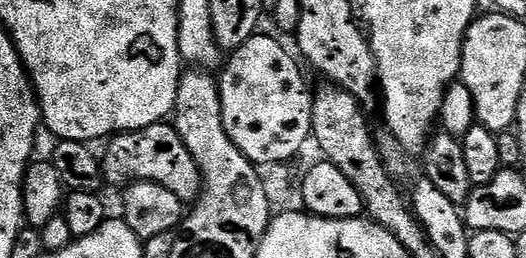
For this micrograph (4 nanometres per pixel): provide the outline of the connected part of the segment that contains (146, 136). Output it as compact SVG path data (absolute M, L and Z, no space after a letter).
M174 124L151 125L139 133L118 133L104 147L102 168L109 186L127 187L133 182L149 181L166 187L183 203L195 202L200 196L200 168L194 163L194 155L186 151L186 143L182 143Z

